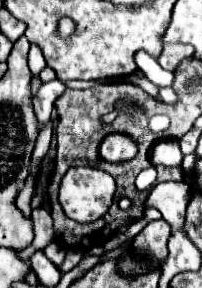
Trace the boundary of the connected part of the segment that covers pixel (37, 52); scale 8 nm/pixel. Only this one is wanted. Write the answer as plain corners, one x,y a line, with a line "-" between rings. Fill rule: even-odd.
32,44
29,50
29,68
32,75
38,76
44,68
46,68
46,60
42,56
42,50
38,46

